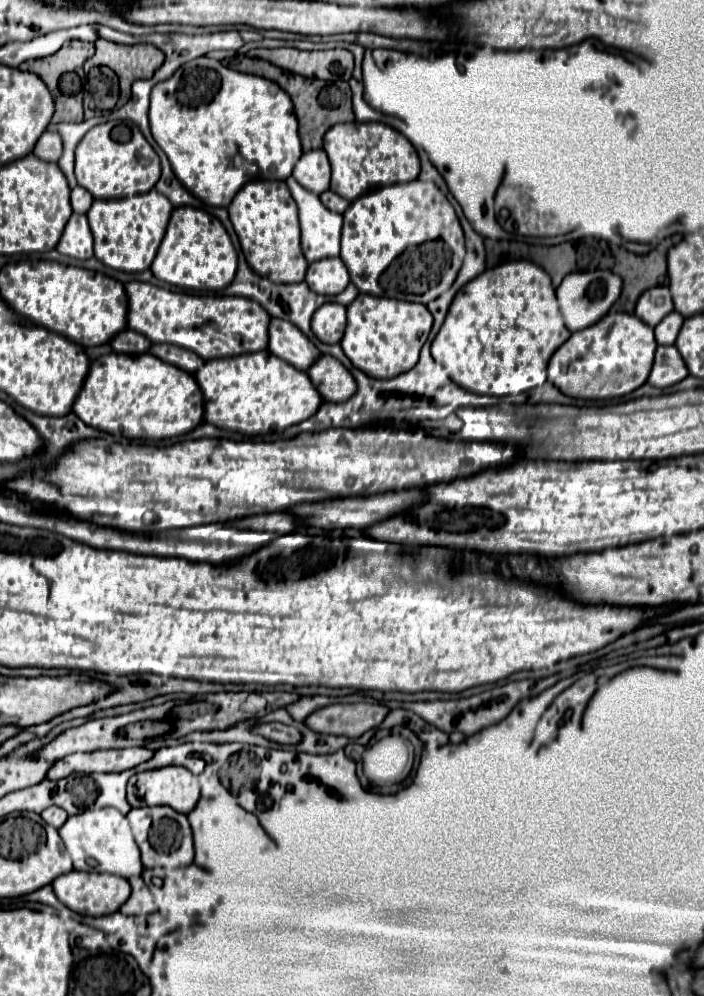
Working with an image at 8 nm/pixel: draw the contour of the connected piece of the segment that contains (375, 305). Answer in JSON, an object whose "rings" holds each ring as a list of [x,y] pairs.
{"rings":[[[358,294],[358,298],[348,306],[348,326],[340,346],[350,362],[364,374],[372,378],[392,378],[416,366],[430,328],[432,314],[422,304]]]}

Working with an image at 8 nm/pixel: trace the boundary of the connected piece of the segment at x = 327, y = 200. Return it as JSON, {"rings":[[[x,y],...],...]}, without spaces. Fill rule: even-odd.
{"rings":[[[326,190],[326,192],[322,192],[320,194],[320,200],[322,200],[322,204],[328,208],[328,210],[332,210],[332,212],[344,212],[346,208],[348,208],[348,200],[344,200],[342,196],[338,196],[336,192],[332,192],[332,190]]]}

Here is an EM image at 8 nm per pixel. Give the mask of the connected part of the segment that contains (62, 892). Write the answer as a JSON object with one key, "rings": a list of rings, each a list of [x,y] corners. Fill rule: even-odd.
{"rings":[[[68,872],[52,882],[52,888],[58,896],[58,900],[68,906],[72,912],[84,914],[84,916],[108,916],[120,910],[120,906],[130,896],[130,884],[128,880],[114,876],[114,874],[84,874],[84,872]]]}

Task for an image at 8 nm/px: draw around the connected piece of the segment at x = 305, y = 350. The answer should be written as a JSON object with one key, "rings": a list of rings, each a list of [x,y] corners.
{"rings":[[[276,318],[268,324],[268,350],[298,370],[310,368],[310,364],[320,356],[316,346],[294,324]]]}

